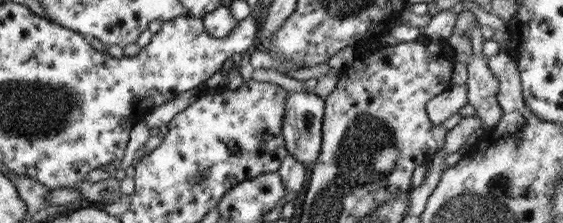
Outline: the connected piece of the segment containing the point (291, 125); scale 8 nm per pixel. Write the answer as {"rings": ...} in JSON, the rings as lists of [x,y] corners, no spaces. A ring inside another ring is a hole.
{"rings":[[[290,93],[283,103],[281,137],[286,153],[293,154],[297,161],[308,165],[315,164],[320,150],[321,117],[324,100],[317,95]]]}

